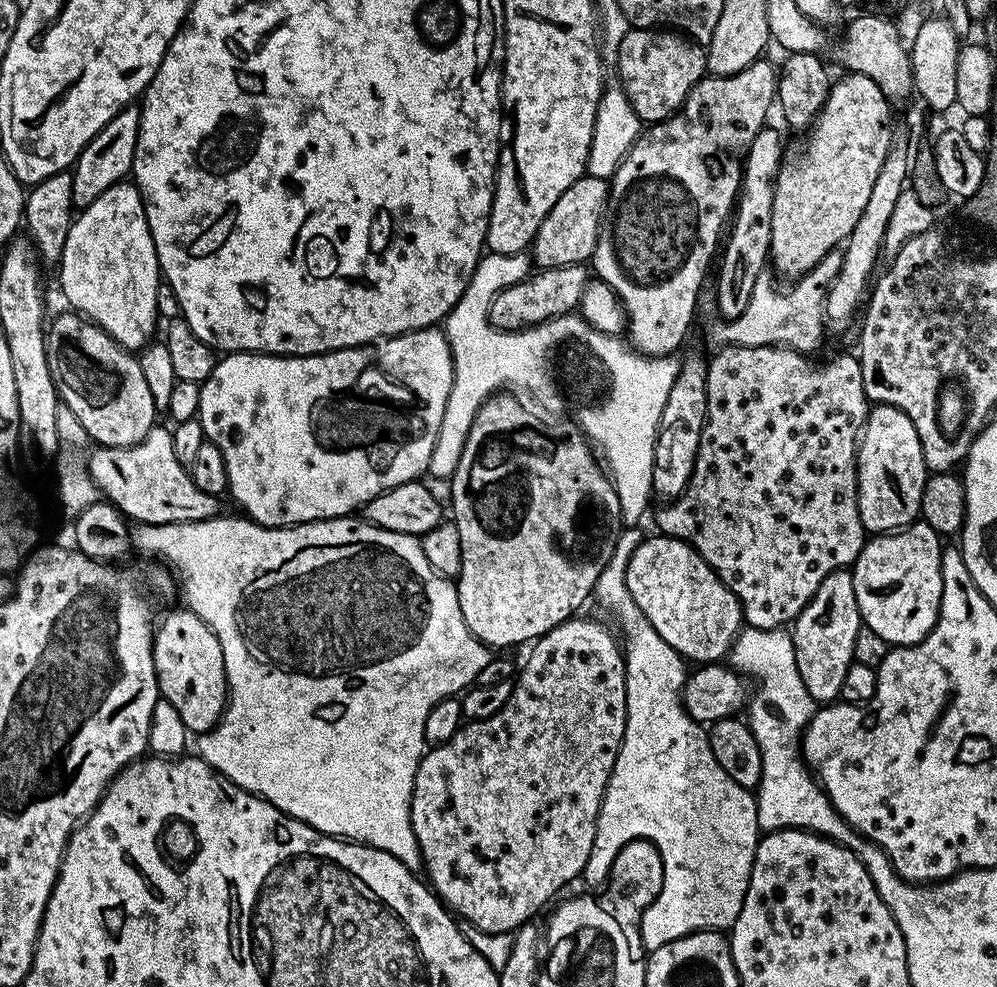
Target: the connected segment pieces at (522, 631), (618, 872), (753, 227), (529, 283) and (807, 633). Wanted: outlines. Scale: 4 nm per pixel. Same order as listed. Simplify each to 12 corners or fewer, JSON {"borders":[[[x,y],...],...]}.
{"borders":[[[512,394],[452,472],[466,626],[571,620],[622,531],[579,431]],[[626,834],[597,900],[645,959],[642,914],[670,864],[654,834]],[[766,126],[746,149],[722,244],[716,308],[750,306],[769,263],[785,141]],[[584,264],[537,271],[498,292],[488,319],[503,332],[575,313]],[[852,573],[822,578],[790,628],[817,702],[839,697],[861,626]]]}

